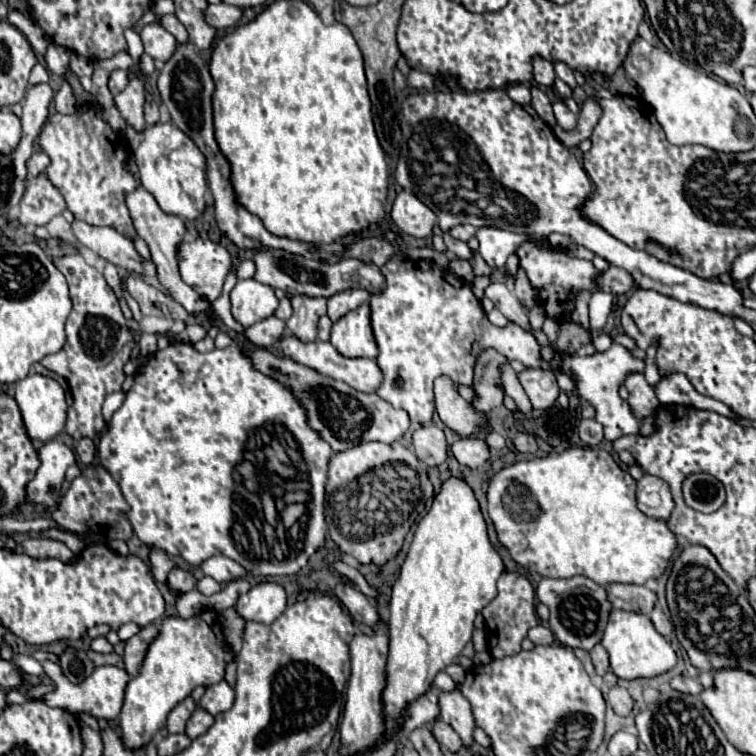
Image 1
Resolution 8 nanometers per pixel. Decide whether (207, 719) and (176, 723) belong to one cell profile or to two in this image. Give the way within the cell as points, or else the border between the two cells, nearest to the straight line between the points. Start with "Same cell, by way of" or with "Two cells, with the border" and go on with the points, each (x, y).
Two cells, with the border (185, 732), (186, 723), (188, 722), (188, 719), (190, 719), (190, 717), (192, 716), (192, 713), (196, 710), (197, 704)

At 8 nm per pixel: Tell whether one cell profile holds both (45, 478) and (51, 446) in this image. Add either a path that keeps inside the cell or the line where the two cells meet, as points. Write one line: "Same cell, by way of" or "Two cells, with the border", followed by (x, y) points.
Same cell, by way of (50, 462)

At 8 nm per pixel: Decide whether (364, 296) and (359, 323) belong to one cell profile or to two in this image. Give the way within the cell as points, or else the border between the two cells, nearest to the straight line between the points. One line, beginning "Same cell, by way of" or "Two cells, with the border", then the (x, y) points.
Two cells, with the border (333, 322), (341, 319), (342, 315), (346, 315), (348, 311), (353, 311), (362, 303), (369, 303)

